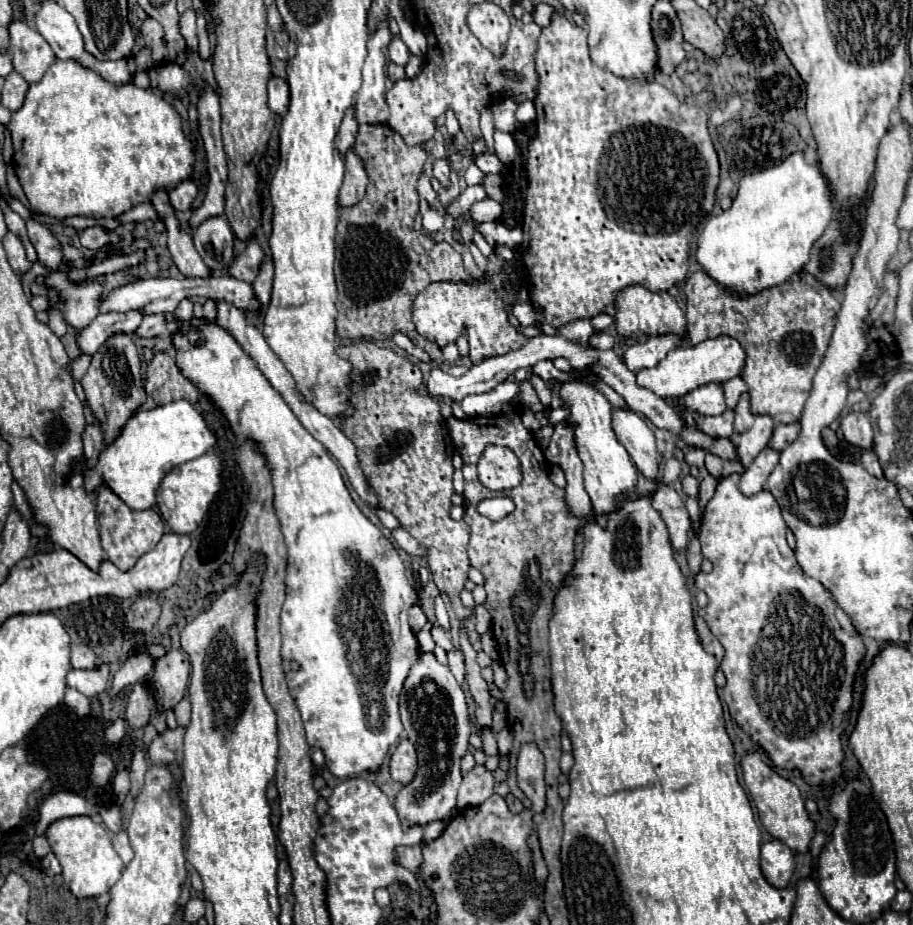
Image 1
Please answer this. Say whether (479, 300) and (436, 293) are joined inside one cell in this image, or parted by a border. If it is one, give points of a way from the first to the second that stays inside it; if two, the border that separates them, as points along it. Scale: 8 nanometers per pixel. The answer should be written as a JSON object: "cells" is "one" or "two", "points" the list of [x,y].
{"cells":"one","points":[[452,309]]}

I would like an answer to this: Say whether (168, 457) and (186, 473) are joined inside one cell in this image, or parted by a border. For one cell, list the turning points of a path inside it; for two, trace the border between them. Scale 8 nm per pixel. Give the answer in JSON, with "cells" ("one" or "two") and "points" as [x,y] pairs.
{"cells":"two","points":[[156,508],[158,490],[164,475],[170,469],[186,463],[186,461],[196,459],[196,457],[201,457],[208,451],[212,451]]}

